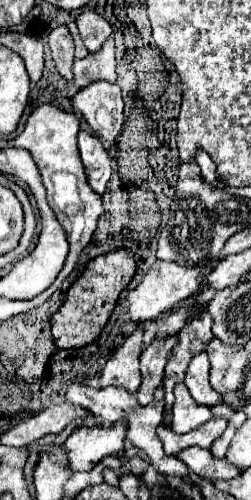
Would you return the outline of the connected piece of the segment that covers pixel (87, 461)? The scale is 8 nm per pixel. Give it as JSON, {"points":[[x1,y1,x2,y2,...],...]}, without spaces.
{"points":[[122,421,112,425,110,429,80,427,64,443,66,467,70,467,72,473,90,471,104,457,122,453,124,441,126,441,126,427]]}

